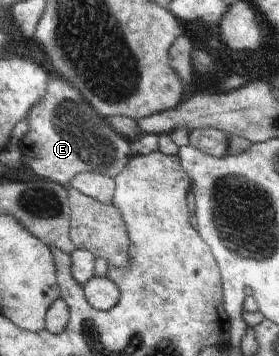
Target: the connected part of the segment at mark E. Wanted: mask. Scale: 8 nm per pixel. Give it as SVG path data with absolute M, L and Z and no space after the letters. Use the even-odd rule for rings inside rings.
M52 73L48 81L46 94L29 111L29 131L17 145L22 153L22 163L31 168L40 178L68 187L71 179L81 172L97 172L114 178L125 169L133 153L131 141L117 135L108 124L106 118L101 117L91 104L67 80Z

